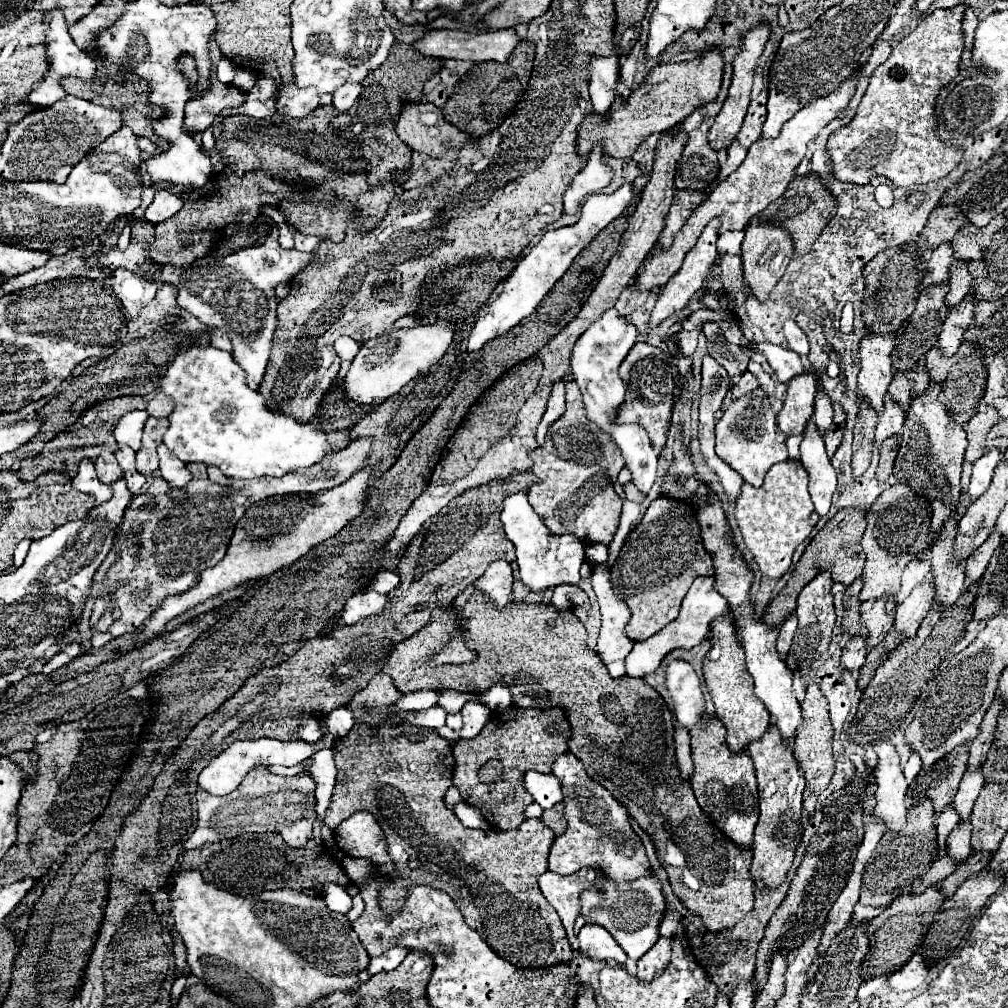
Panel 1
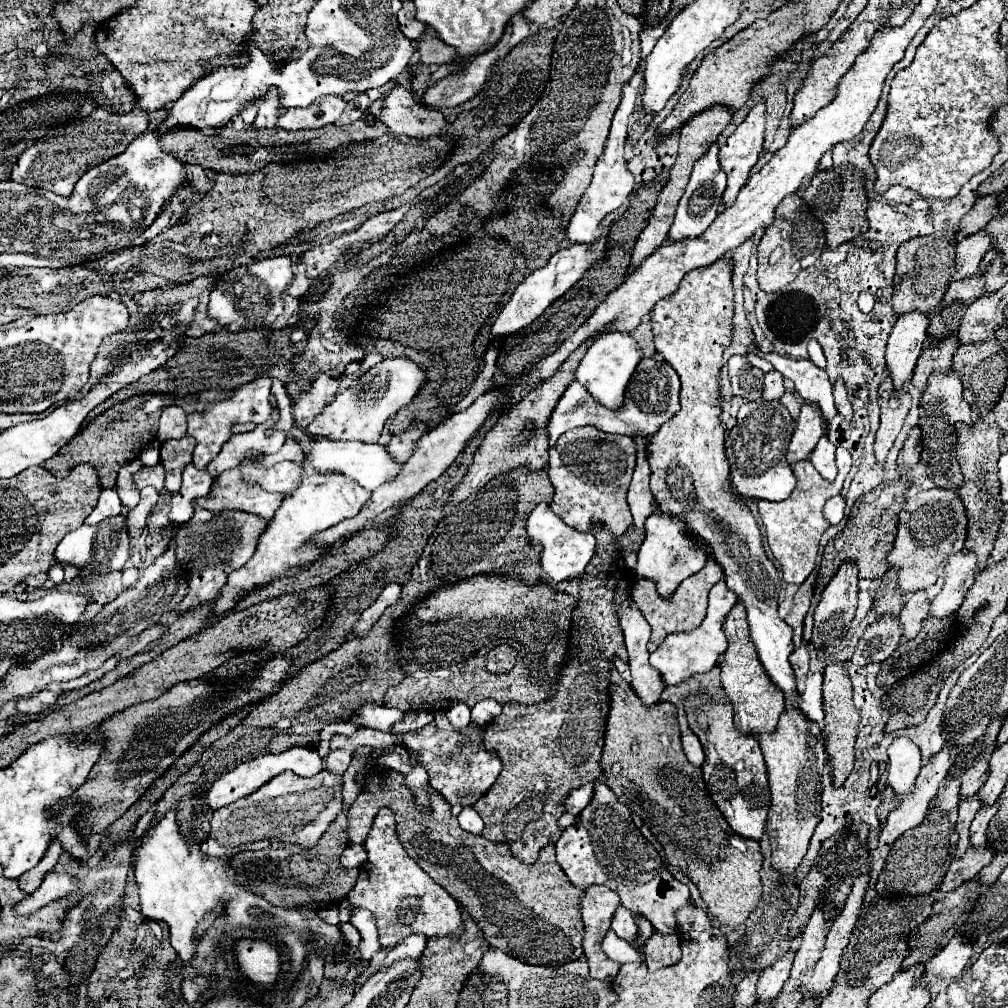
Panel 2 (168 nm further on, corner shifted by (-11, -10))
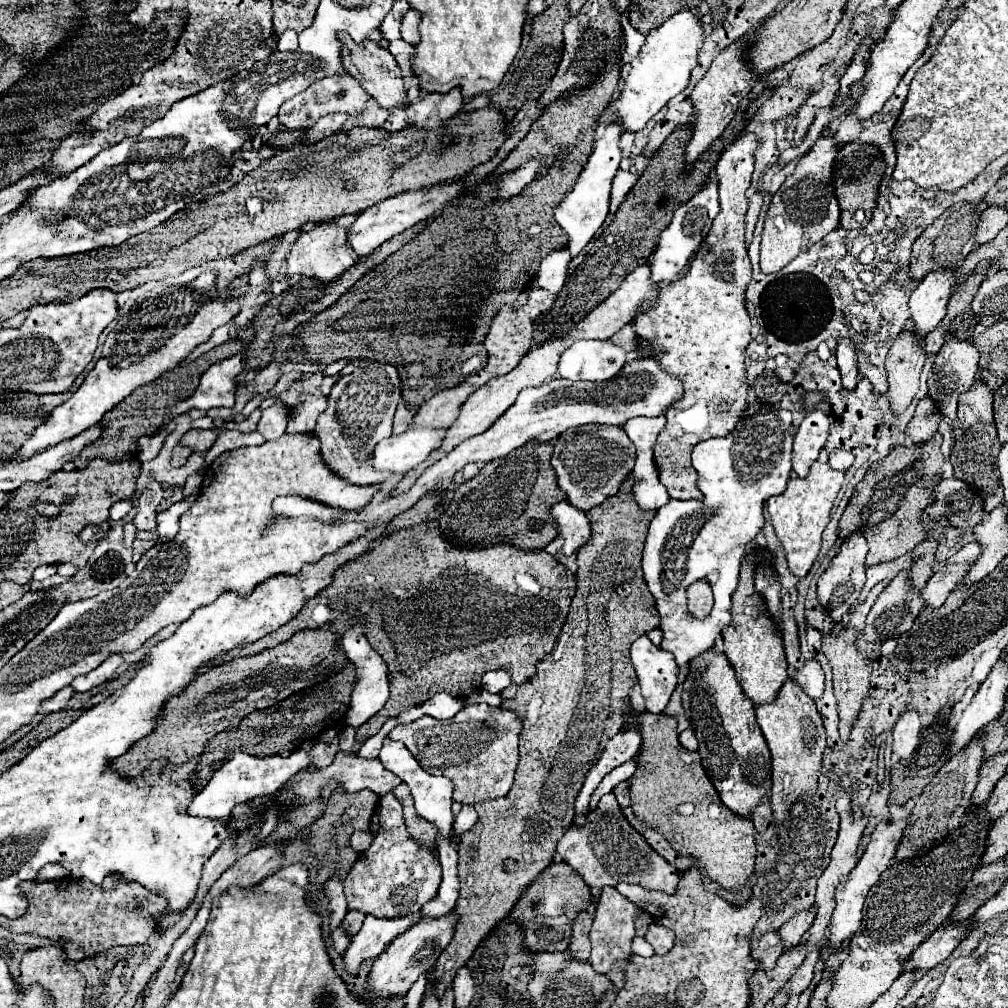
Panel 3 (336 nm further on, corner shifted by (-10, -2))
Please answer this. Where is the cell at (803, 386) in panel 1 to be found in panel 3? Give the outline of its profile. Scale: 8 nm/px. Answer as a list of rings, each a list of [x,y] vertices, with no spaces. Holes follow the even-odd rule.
[[[821,410],[807,412],[793,438],[793,470],[799,478],[809,474],[811,462],[817,460],[829,436],[829,418]]]

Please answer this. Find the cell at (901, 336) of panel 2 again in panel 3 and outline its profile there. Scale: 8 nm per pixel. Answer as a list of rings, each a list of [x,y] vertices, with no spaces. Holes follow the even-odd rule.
[[[935,270],[929,272],[911,294],[909,312],[913,330],[919,338],[925,338],[945,316],[947,302],[957,288],[957,272],[955,270]]]

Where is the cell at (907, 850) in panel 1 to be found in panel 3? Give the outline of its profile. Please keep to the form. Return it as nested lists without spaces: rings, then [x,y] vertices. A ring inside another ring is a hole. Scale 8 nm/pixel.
[[[975,734],[971,742],[949,758],[949,762],[937,772],[937,776],[931,780],[931,784],[923,790],[923,794],[915,800],[909,826],[903,834],[903,842],[899,844],[899,850],[895,858],[907,858],[915,856],[915,850],[927,850],[939,842],[939,838],[945,838],[955,826],[959,824],[959,818],[963,816],[963,810],[967,810],[969,800],[973,796],[973,790],[977,786],[979,768],[983,764],[983,744],[981,734]]]

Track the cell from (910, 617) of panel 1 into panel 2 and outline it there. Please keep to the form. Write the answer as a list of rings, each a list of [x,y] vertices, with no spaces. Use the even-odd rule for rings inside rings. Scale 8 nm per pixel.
[[[952,554],[944,566],[944,586],[942,590],[932,598],[928,614],[934,618],[946,618],[958,610],[958,606],[964,600],[966,590],[976,578],[976,558],[972,554]]]

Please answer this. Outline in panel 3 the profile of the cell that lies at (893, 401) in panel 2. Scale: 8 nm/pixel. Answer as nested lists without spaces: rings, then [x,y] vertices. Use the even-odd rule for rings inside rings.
[[[903,330],[889,350],[885,368],[889,378],[889,400],[895,414],[901,414],[919,390],[919,374],[927,360],[923,344],[925,342],[919,340],[913,330]]]

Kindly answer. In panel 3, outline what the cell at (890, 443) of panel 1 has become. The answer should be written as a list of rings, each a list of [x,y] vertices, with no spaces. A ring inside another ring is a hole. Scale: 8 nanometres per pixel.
[[[929,396],[921,398],[915,408],[915,416],[911,418],[911,422],[907,426],[909,442],[917,444],[917,442],[929,440],[935,434],[939,424],[941,424],[941,414],[935,408],[935,402]]]

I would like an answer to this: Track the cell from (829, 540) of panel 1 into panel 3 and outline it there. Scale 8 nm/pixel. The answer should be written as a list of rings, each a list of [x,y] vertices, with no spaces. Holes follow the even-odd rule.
[[[935,432],[933,438],[923,444],[895,446],[883,460],[875,462],[855,486],[839,522],[839,538],[845,540],[855,530],[861,530],[869,544],[867,566],[899,558],[927,538],[929,532],[923,530],[923,510],[935,502],[933,488],[943,480],[945,456],[939,450],[941,442],[941,432]]]

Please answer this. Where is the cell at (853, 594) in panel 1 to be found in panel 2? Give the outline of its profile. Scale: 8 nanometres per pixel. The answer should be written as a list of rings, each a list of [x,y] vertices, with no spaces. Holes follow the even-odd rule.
[[[888,570],[882,578],[880,588],[874,594],[872,612],[876,614],[876,618],[896,616],[900,612],[900,606],[902,606],[902,596],[904,594],[896,590],[896,574],[892,570]]]

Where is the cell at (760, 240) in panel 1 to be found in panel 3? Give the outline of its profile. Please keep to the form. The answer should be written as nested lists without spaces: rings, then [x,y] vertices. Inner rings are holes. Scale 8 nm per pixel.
[[[821,136],[811,150],[797,162],[793,172],[785,178],[779,190],[773,194],[763,228],[761,240],[761,270],[765,274],[779,272],[785,268],[799,252],[807,250],[811,244],[823,240],[831,230],[839,226],[841,208],[833,188],[833,164],[839,144],[831,136]]]

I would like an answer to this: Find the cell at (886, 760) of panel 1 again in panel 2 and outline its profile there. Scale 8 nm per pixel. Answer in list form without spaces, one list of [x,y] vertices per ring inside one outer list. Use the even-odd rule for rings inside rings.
[[[894,738],[888,746],[888,756],[888,786],[902,800],[914,792],[914,784],[922,768],[920,750],[908,738]]]

